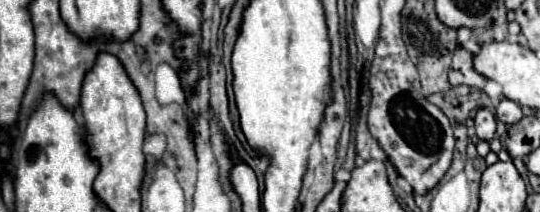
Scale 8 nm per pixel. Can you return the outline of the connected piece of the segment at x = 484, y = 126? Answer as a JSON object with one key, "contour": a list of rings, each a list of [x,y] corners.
{"contour":[[[479,109],[477,115],[475,115],[475,133],[479,139],[485,139],[485,141],[491,141],[493,135],[495,135],[495,115],[489,111],[489,109]]]}

